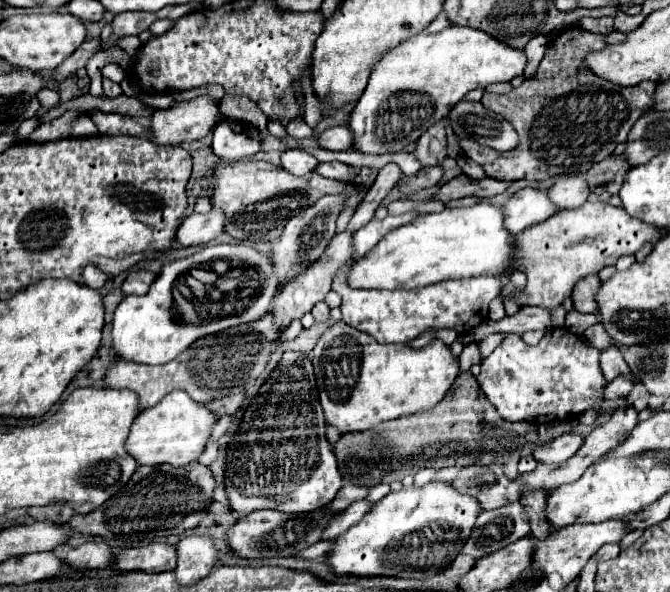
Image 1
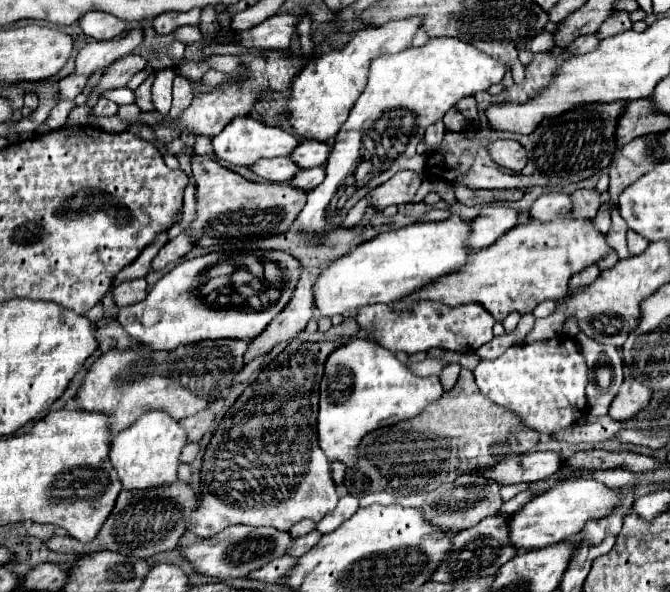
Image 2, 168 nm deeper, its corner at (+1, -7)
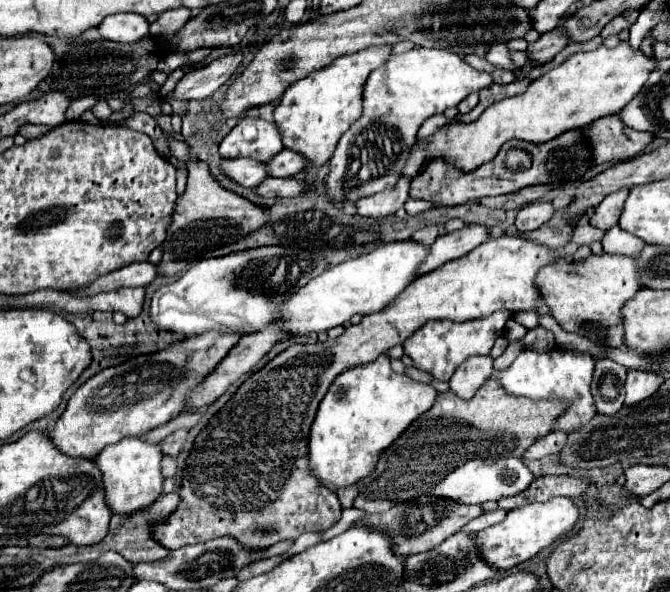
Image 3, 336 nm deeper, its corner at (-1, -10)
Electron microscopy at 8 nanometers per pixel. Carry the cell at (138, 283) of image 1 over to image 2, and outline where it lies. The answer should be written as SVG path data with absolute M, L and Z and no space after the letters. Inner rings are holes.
M145 278L123 282L123 284L115 286L115 290L113 290L113 300L115 300L117 306L129 306L129 304L141 302L145 296L147 296Z

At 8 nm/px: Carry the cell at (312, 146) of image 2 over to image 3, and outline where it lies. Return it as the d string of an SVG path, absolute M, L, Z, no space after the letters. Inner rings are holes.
M283 149L273 159L267 161L267 175L271 175L271 177L293 177L299 171L303 171L305 167L307 167L305 157L301 157L299 153L293 153L289 149Z

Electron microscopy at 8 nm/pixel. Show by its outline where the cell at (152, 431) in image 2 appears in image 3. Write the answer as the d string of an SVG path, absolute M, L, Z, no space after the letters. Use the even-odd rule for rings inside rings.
M127 437L115 445L107 445L97 457L95 465L103 473L103 489L105 489L105 503L113 515L127 515L137 509L151 505L163 485L161 477L161 449L159 445L151 445L141 441L139 437Z

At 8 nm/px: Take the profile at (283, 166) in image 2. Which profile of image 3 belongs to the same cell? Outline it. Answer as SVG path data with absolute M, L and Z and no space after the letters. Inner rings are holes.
M221 159L221 173L231 181L251 189L267 177L267 173L263 171L263 163L255 159Z

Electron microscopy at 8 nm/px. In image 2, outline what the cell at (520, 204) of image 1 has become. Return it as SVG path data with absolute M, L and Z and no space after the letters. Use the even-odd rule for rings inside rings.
M483 206L481 214L473 220L473 240L469 240L469 244L473 244L473 248L487 248L505 232L515 228L521 216L523 214L515 208Z

